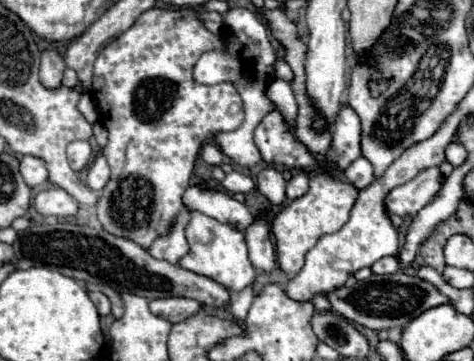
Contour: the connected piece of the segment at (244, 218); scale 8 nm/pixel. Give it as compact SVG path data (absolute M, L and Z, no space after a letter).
M189 187L183 195L183 203L191 211L199 211L239 231L245 231L255 221L249 209L243 203L233 201L225 191L203 191L201 187Z

